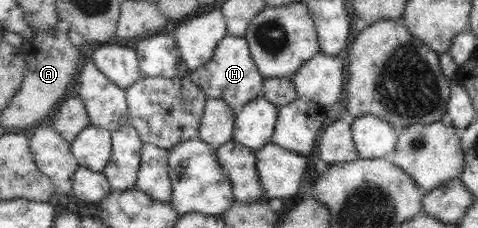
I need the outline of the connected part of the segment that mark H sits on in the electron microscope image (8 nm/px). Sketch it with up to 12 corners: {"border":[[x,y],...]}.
{"border":[[227,35],[190,72],[206,99],[234,115],[263,96],[244,37]]}

